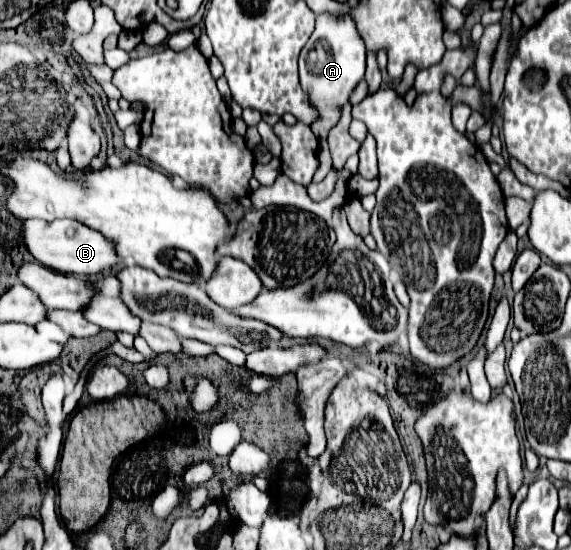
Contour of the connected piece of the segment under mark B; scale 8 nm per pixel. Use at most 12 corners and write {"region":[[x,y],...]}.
{"region":[[74,219],[22,221],[46,267],[96,275],[120,265],[114,241]]}

